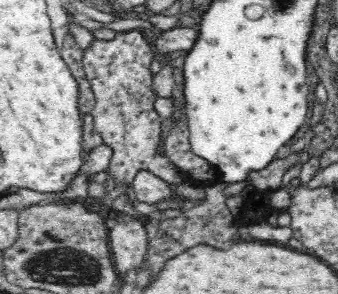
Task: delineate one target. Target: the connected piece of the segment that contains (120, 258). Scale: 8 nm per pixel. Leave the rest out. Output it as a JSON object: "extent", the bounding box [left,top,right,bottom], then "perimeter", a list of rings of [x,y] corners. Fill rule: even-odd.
{"extent":[108,217,147,276],"perimeter":[[[134,217],[127,222],[119,219],[108,230],[109,247],[112,253],[114,267],[120,276],[124,276],[127,269],[136,269],[145,262],[147,251],[147,232],[144,224]]]}

